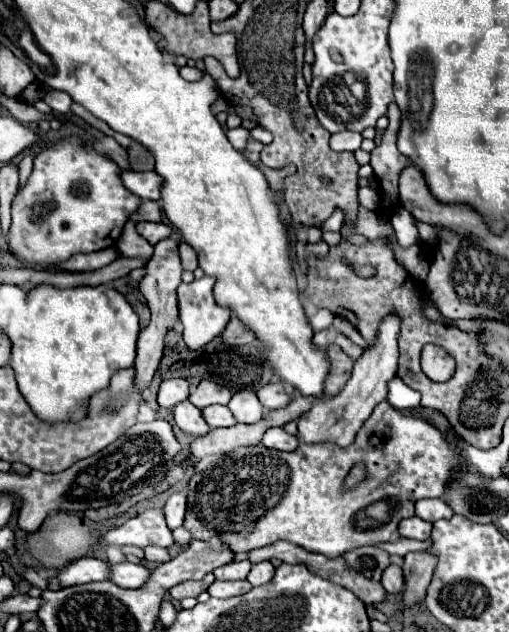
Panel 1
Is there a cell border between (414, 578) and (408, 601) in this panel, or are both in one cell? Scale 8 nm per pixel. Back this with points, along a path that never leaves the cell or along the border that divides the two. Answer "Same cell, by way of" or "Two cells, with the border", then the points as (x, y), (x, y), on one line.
Same cell, by way of (411, 590)

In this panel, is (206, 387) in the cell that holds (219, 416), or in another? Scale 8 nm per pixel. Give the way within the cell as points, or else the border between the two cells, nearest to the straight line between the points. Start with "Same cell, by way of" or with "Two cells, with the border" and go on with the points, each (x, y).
Two cells, with the border (202, 410), (205, 407), (214, 404), (221, 404), (227, 406)

